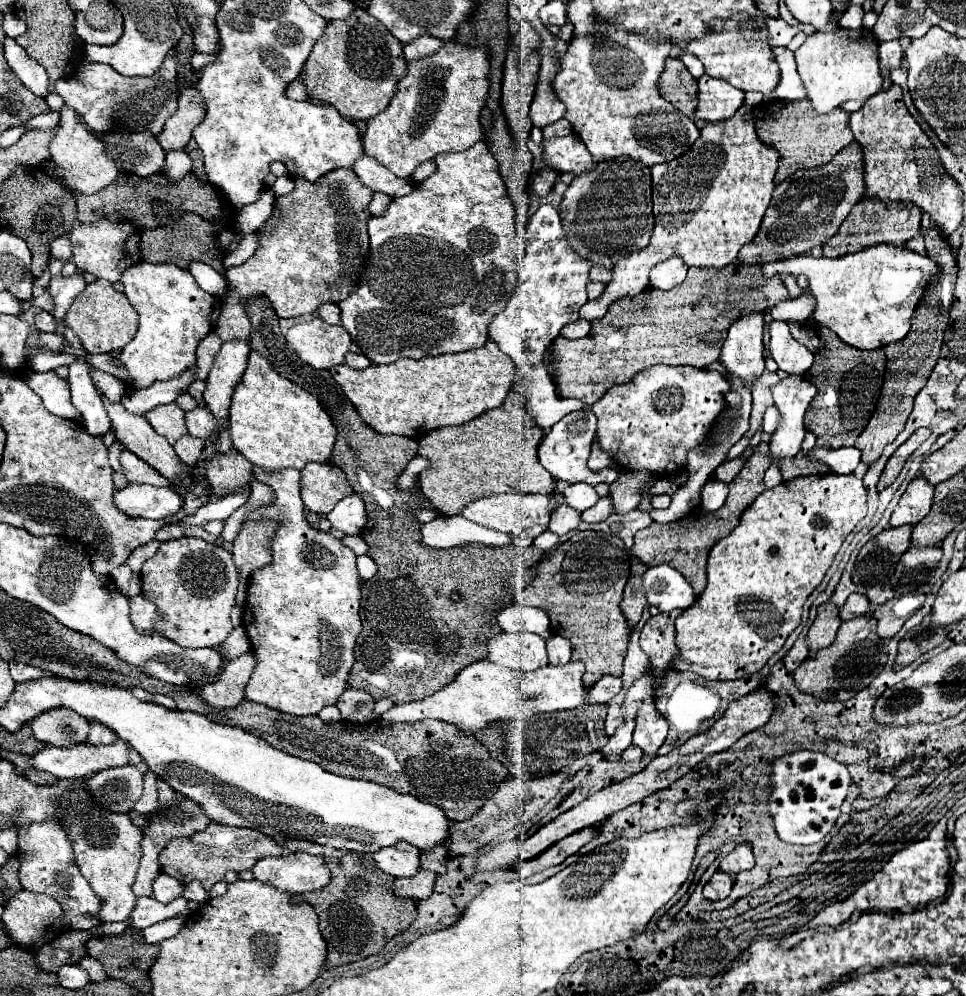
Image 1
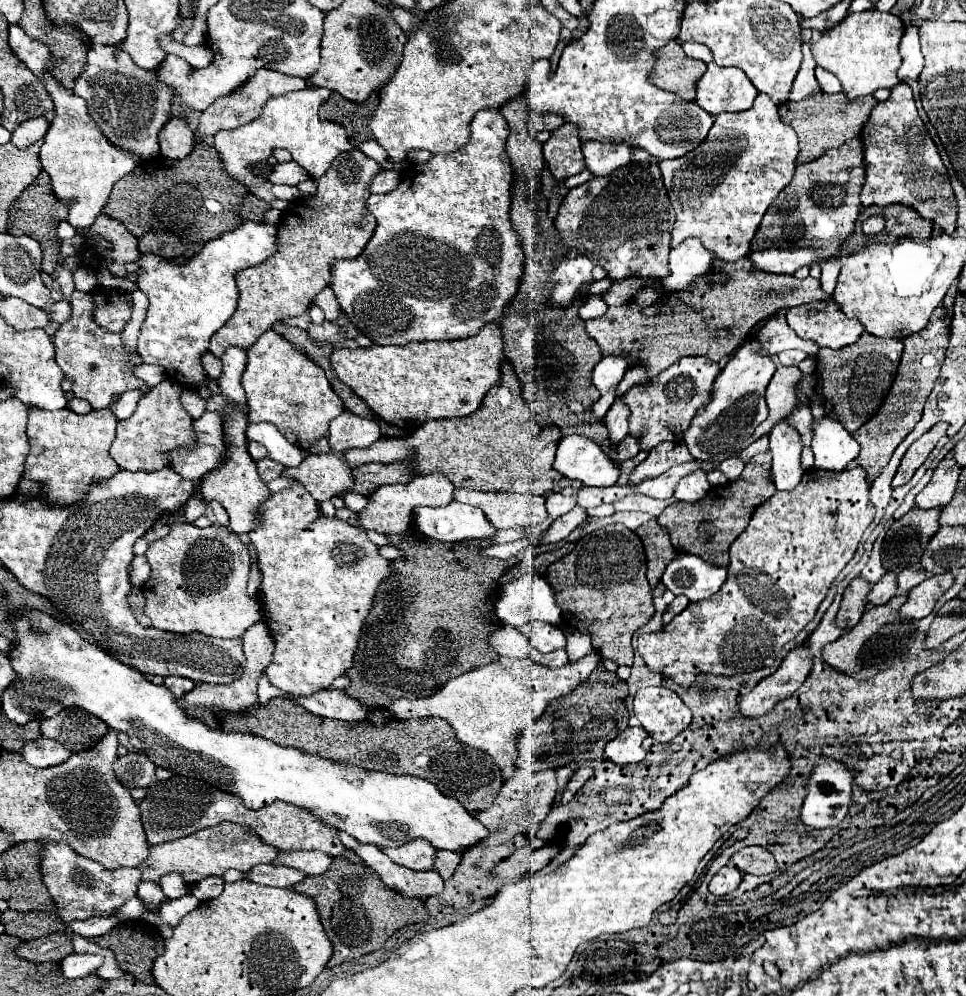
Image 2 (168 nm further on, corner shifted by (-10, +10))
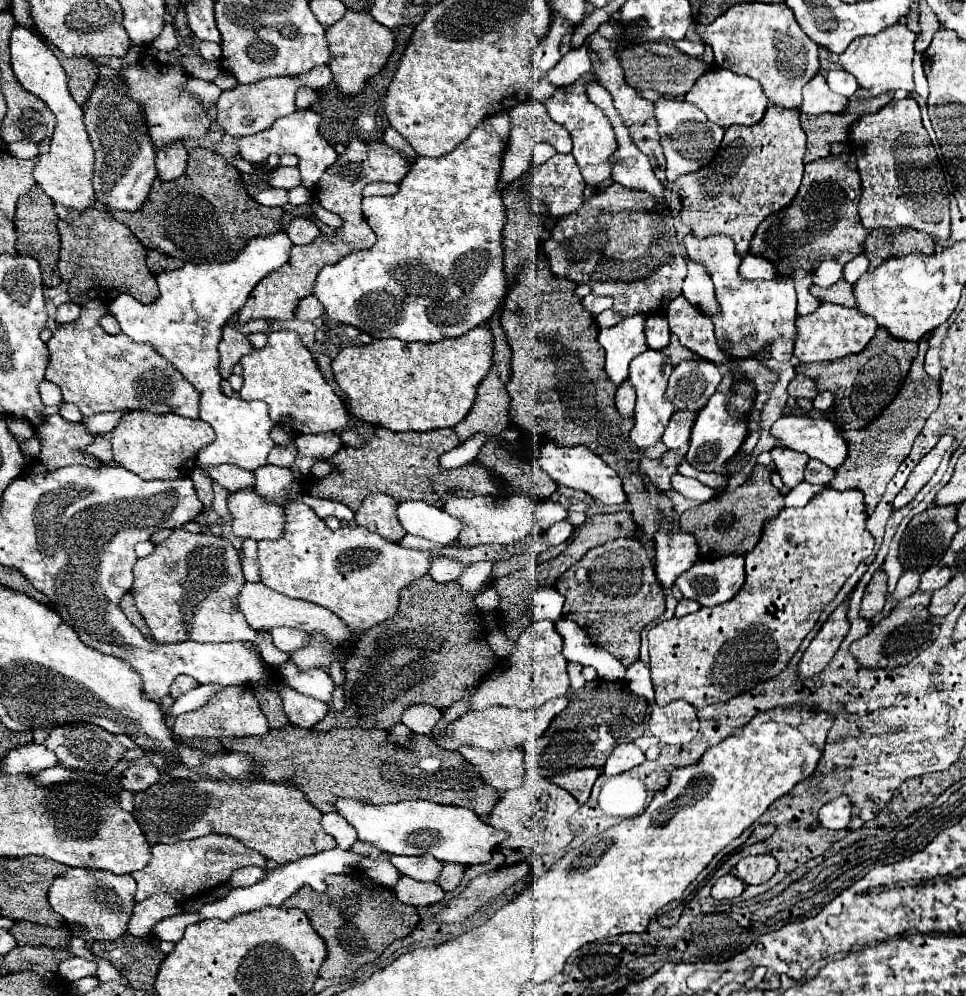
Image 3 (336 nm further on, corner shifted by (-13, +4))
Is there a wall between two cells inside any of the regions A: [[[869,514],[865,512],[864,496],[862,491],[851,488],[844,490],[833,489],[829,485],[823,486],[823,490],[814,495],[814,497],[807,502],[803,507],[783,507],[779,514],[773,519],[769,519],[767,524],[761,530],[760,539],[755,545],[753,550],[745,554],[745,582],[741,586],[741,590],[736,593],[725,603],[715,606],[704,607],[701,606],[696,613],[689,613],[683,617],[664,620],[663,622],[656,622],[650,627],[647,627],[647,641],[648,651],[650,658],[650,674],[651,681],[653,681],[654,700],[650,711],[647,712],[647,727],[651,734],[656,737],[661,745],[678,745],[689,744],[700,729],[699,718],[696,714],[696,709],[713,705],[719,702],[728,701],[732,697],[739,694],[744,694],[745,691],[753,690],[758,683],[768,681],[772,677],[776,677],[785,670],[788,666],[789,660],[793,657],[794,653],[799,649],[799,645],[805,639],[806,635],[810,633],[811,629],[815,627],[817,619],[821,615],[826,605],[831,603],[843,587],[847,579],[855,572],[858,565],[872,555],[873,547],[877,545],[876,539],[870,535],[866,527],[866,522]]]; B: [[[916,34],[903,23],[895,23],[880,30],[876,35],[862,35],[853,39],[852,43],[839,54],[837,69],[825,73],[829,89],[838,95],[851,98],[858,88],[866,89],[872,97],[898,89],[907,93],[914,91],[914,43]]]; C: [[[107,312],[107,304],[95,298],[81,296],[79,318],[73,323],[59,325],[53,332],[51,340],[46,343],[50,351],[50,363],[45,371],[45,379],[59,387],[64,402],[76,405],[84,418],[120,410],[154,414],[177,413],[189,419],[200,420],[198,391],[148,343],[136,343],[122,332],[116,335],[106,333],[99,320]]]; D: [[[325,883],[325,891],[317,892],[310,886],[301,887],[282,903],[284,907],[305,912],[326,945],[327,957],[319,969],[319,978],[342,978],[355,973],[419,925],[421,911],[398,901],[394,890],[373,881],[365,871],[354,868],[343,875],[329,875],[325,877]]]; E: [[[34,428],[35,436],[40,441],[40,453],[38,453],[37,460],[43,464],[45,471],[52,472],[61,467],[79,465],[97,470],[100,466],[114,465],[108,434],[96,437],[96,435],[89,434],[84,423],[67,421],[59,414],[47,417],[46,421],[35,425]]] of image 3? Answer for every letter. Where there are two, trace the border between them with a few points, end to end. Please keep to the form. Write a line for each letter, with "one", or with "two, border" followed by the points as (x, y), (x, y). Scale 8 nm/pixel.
A: two, border (654, 704), (663, 705), (672, 700), (682, 699), (696, 708)
B: two, border (838, 68), (848, 72), (859, 87)
C: one
D: one
E: two, border (97, 437), (86, 449), (107, 464)

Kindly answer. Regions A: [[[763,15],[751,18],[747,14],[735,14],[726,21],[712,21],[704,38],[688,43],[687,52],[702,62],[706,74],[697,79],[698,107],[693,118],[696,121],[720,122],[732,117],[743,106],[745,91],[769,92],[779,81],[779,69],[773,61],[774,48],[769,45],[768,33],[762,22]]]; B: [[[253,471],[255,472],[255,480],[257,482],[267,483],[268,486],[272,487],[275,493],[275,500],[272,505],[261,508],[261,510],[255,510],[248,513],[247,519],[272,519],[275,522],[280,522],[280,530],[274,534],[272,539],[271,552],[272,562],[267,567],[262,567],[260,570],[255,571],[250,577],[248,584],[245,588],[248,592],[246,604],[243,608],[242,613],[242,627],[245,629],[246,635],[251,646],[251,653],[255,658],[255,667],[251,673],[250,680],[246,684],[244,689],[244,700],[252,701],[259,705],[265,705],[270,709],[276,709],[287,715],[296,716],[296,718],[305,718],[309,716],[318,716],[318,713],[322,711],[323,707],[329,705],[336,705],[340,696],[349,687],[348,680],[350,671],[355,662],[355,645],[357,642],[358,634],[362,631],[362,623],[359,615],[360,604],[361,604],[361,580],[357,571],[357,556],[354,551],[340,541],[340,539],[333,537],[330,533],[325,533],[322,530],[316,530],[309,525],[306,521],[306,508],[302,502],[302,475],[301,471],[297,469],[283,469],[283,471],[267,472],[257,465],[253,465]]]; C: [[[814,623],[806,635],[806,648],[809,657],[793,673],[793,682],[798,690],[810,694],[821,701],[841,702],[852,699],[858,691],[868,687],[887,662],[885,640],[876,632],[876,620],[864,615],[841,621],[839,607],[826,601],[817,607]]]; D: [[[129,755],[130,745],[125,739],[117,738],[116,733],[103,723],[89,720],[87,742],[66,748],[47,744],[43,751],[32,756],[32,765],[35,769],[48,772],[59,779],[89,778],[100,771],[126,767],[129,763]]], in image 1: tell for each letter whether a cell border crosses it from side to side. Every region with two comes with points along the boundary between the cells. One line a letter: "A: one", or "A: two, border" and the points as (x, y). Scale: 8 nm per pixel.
A: two, border (705, 74), (727, 80), (744, 92)
B: one
C: two, border (841, 621), (832, 642), (809, 655)
D: two, border (116, 739), (107, 744), (86, 742)

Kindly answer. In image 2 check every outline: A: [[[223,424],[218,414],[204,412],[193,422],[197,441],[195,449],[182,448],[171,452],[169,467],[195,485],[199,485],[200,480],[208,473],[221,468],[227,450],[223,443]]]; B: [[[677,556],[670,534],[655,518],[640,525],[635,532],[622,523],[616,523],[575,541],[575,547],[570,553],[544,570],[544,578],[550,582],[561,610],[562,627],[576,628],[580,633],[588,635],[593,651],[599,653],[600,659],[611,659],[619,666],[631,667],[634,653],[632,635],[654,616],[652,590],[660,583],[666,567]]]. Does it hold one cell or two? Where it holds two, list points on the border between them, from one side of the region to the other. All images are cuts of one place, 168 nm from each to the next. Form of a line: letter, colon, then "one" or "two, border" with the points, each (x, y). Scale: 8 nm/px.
A: one
B: two, border (635, 532), (644, 549), (646, 560), (645, 577), (652, 588)

